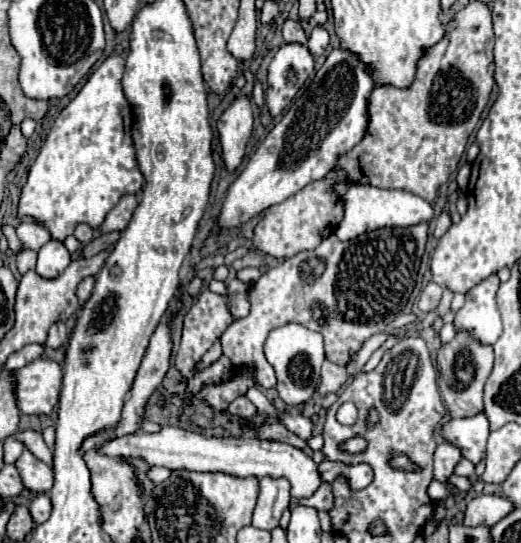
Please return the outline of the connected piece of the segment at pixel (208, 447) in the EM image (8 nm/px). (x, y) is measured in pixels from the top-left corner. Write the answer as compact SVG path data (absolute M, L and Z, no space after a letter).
M162 425L158 433L128 433L126 437L108 437L110 429L102 429L102 433L94 433L94 437L86 437L82 441L82 451L98 449L108 457L120 459L142 459L148 465L158 465L166 469L188 469L188 471L218 471L232 477L286 477L292 485L292 497L310 497L322 483L318 465L308 457L302 449L296 449L286 443L264 441L264 439L244 439L244 437L204 437L200 433L192 433L180 427Z

